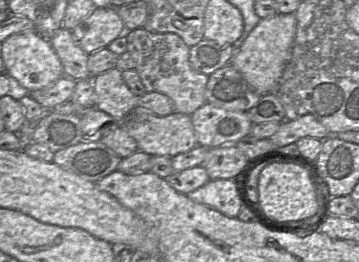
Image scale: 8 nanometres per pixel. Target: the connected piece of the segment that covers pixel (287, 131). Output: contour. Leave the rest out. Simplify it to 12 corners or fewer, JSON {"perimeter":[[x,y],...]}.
{"perimeter":[[313,115],[281,123],[269,139],[276,148],[330,134]]}

